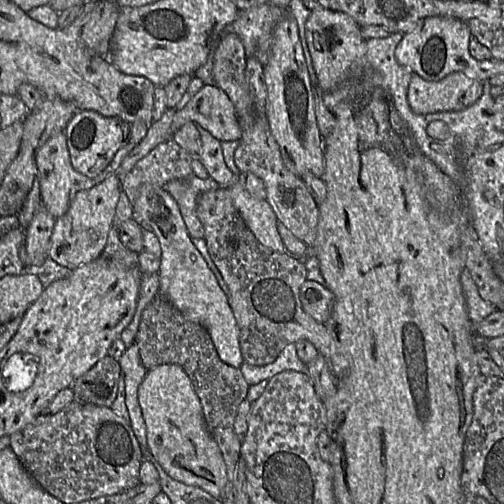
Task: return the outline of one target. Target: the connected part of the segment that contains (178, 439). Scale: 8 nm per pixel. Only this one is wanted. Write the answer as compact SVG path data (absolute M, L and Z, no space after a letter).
M161 364L148 370L138 389L147 430L147 445L159 466L174 480L197 486L220 500L227 483L222 453L209 433L199 397L183 368Z

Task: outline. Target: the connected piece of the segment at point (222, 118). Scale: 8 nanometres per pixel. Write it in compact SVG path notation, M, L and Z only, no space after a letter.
M204 85L182 109L177 110L172 132L188 122L201 125L220 142L241 139L242 130L234 105L216 85Z

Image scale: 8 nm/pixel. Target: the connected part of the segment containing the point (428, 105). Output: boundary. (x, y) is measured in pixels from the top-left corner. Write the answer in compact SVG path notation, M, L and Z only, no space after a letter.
M453 72L439 81L426 81L412 74L407 90L410 108L417 114L460 111L475 103L484 92L484 83Z

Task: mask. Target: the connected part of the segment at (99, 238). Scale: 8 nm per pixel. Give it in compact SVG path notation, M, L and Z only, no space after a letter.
M116 174L109 175L103 182L88 190L78 192L67 212L56 220L48 257L70 270L99 258L106 246L121 192L120 180Z

